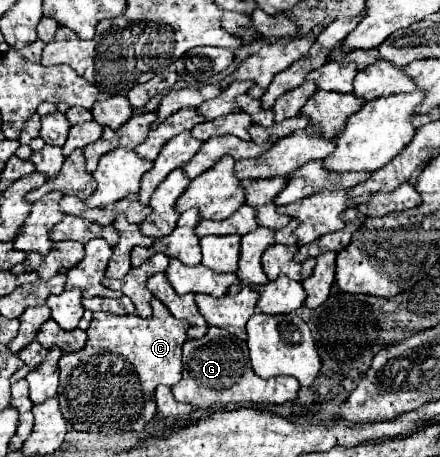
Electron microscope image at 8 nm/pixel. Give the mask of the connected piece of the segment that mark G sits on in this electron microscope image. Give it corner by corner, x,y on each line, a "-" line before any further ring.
210,326
206,336
198,338
198,340
186,340
184,342
184,370
182,370
182,380
172,388
172,394
178,402
186,402
192,404
194,408
200,410
220,410
230,402
254,402
254,404
284,404
296,398
296,392
300,388
298,380
292,376
274,376
274,378
260,378
254,374
254,370
250,368
250,360
248,360
248,346
246,342
234,338
230,332
226,332
224,328
214,328

